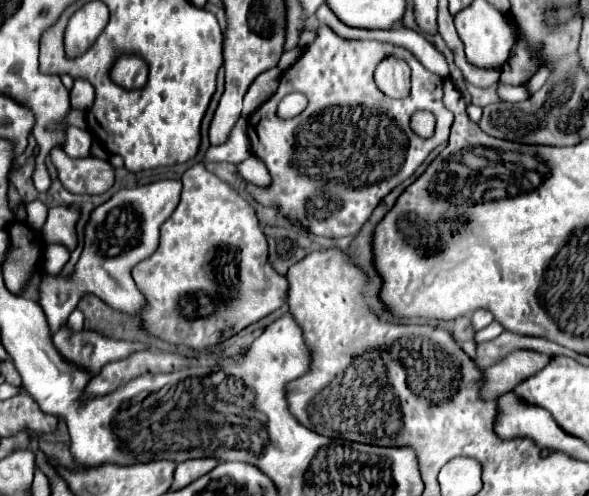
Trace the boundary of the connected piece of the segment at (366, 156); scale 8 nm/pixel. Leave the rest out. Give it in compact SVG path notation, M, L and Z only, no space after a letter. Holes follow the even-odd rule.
M324 24L318 28L318 38L314 44L302 52L294 66L286 70L276 94L248 118L248 132L252 132L252 152L268 166L272 184L268 188L246 184L246 188L260 204L276 206L294 226L306 232L326 238L354 236L368 222L382 198L408 180L436 146L448 142L452 118L454 116L442 104L442 78L428 72L412 52L378 40L346 40ZM384 56L400 56L410 64L412 90L408 98L388 100L376 88L374 70ZM290 92L302 92L308 96L308 112L302 112L292 120L280 120L276 116L276 106ZM416 110L428 110L436 116L436 134L428 140L416 136L408 124Z

